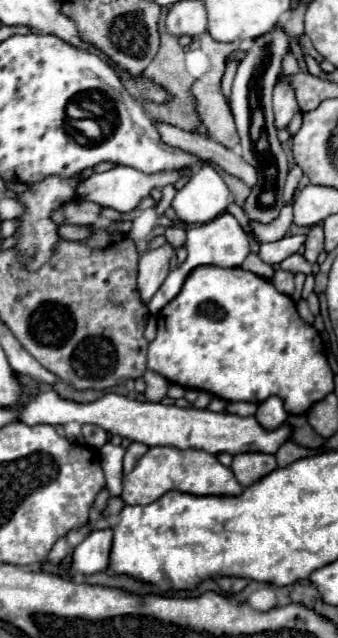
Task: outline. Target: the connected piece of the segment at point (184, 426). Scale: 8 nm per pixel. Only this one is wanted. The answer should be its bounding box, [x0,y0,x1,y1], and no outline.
[20,385,292,455]

